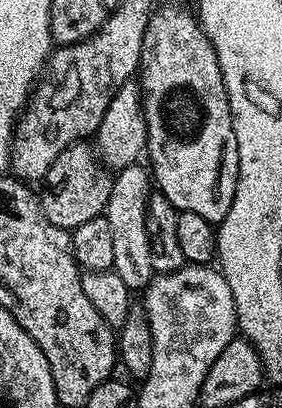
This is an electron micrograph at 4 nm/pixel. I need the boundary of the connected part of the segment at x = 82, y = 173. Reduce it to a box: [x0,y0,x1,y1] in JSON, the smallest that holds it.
[42,142,111,232]

